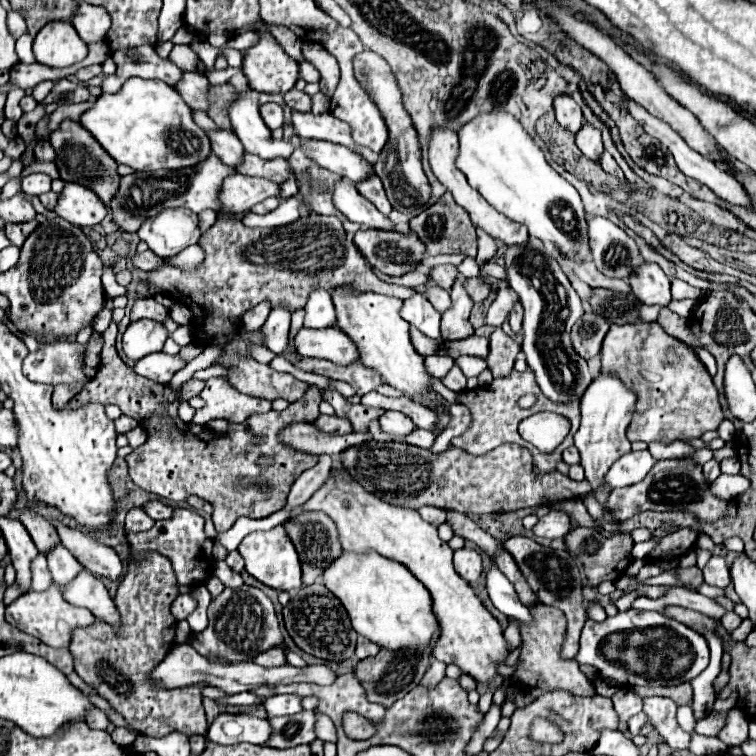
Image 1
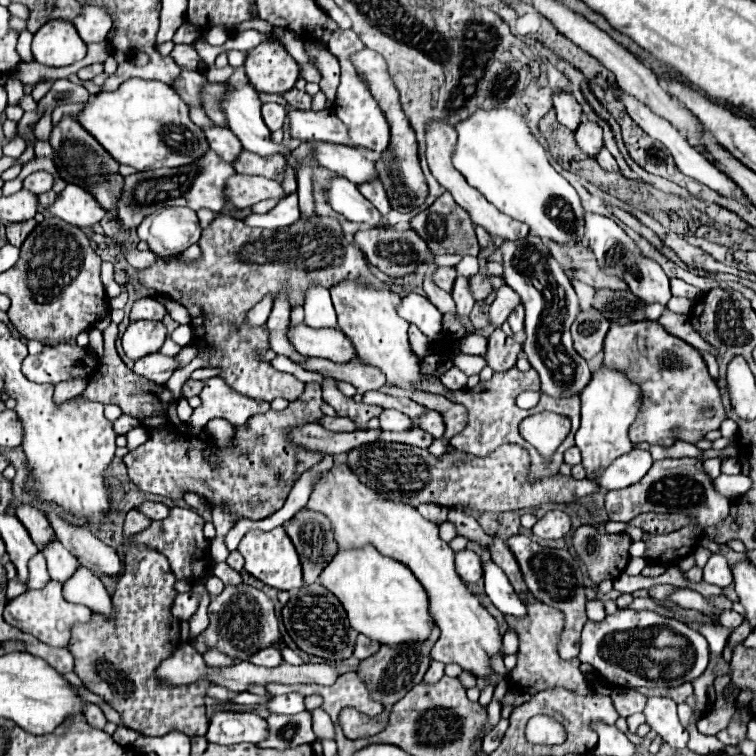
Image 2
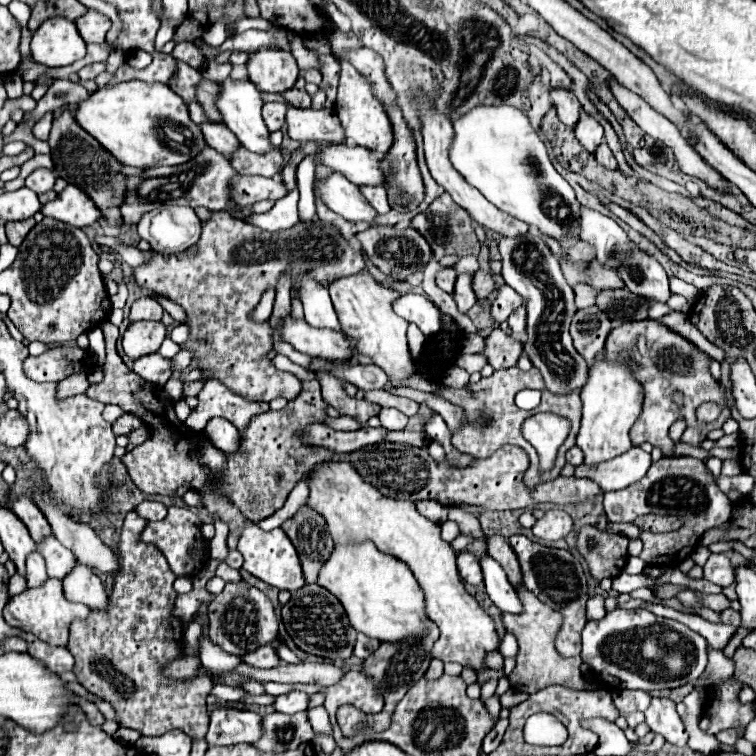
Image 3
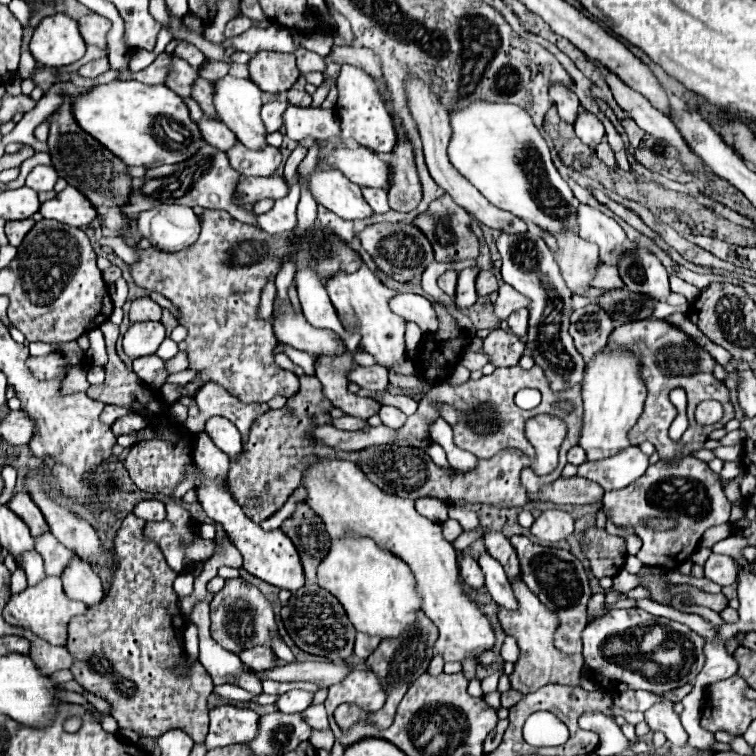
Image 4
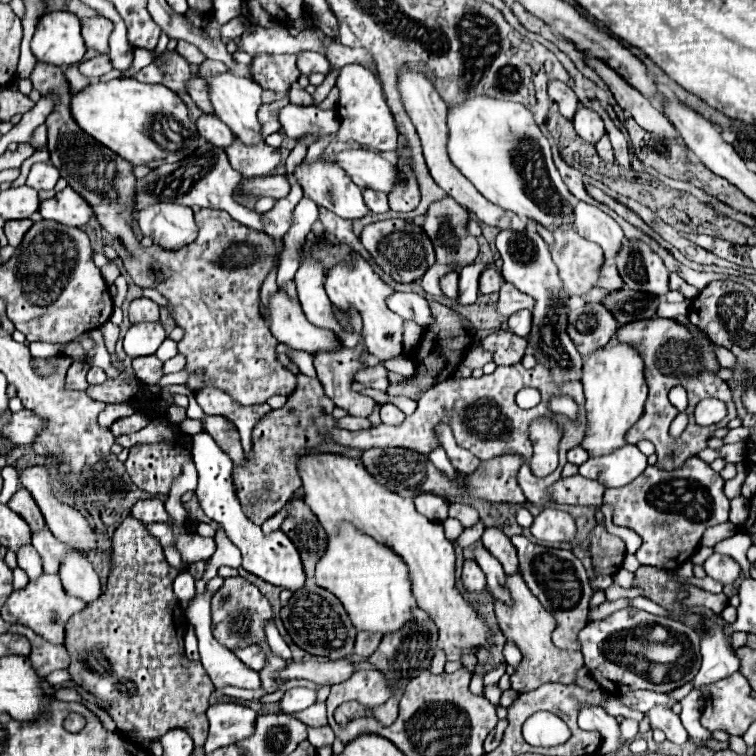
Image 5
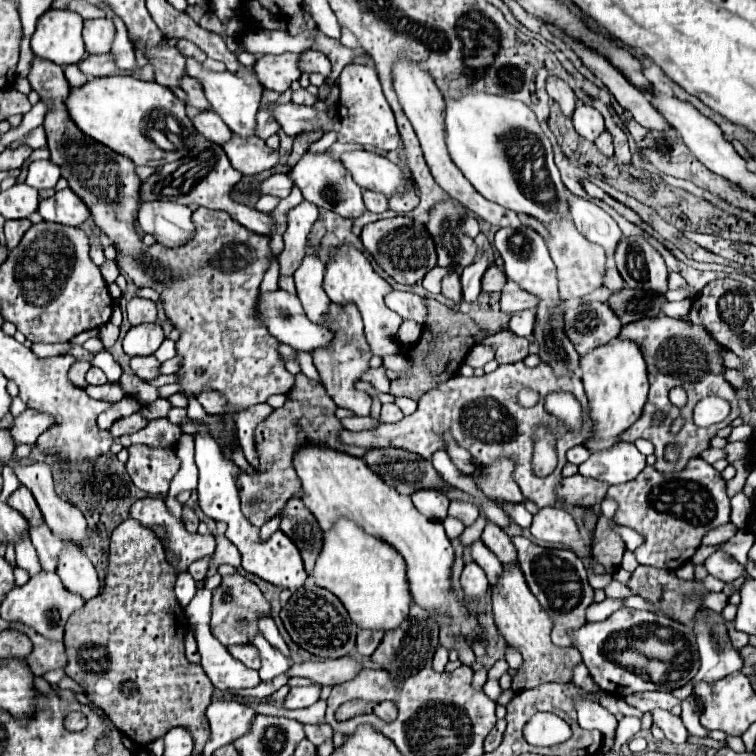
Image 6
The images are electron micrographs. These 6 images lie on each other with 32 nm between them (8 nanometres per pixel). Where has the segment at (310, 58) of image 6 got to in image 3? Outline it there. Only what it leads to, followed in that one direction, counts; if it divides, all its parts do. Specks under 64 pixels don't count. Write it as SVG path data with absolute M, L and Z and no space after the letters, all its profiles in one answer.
M290 32L288 38L290 38L290 44L292 44L292 54L296 56L298 68L300 68L302 72L306 72L306 70L310 70L310 68L314 68L314 70L320 70L320 68L322 68L322 62L320 62L320 58L318 58L318 54L310 52L308 48L304 48L304 44L298 42L298 34L292 34L292 32Z

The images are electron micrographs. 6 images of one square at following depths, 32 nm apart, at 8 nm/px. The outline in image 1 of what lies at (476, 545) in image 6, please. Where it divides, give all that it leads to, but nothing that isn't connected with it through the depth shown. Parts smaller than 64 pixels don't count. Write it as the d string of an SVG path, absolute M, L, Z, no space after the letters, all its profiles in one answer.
M490 564L486 572L486 590L492 600L492 604L506 616L530 622L530 612L528 608L518 600L518 594L514 592L514 586L502 576L502 572Z

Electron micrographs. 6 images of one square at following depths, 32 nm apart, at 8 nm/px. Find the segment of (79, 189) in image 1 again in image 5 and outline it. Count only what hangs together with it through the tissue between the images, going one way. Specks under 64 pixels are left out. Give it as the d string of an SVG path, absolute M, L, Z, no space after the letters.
M64 188L54 198L40 202L38 212L44 220L54 220L66 226L82 226L92 218L92 208L72 188Z

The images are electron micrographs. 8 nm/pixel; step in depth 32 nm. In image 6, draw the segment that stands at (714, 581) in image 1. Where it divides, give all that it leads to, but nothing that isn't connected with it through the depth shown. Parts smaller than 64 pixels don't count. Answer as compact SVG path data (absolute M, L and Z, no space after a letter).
M722 550L710 554L710 556L706 558L704 566L708 568L708 572L710 572L712 576L716 576L716 578L720 578L720 580L724 580L724 582L732 582L732 580L736 580L738 576L742 576L742 572L744 572L744 566L742 566L740 562L736 562L730 554L722 552Z

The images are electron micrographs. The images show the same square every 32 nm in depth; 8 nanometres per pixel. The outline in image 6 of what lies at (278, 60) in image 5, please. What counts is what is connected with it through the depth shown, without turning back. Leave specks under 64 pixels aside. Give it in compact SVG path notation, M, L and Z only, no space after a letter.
M286 52L280 56L264 54L256 60L254 72L266 90L284 92L290 88L292 82L300 80L302 70L298 68L298 60L300 60L300 54L292 54L292 52Z

